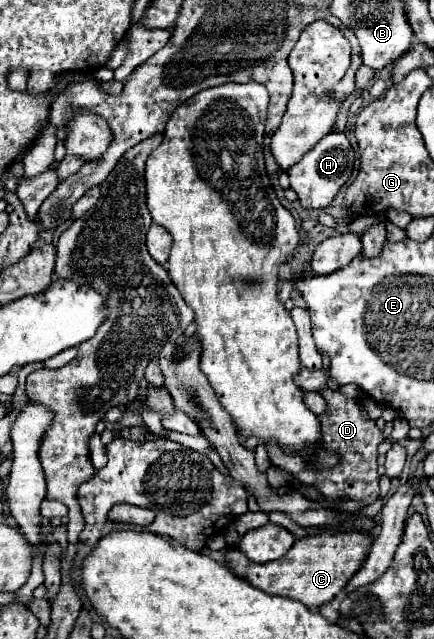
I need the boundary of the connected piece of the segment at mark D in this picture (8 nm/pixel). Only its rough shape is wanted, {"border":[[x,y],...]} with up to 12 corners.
{"border":[[324,388],[322,444],[340,452],[330,474],[266,444],[274,466],[326,502],[374,502],[382,430],[356,398]]}

